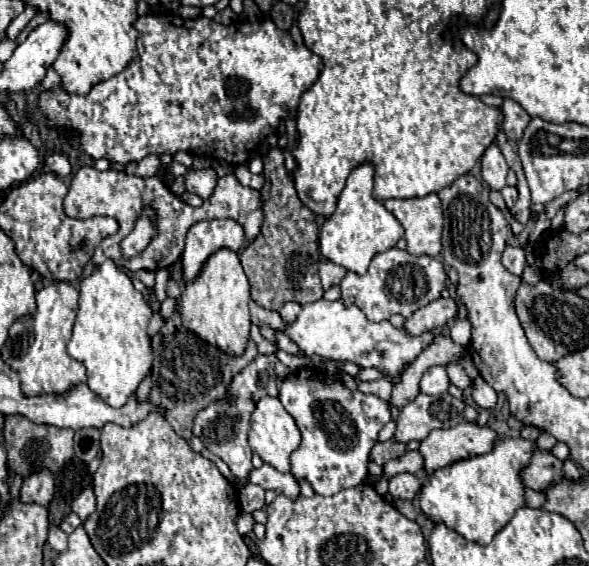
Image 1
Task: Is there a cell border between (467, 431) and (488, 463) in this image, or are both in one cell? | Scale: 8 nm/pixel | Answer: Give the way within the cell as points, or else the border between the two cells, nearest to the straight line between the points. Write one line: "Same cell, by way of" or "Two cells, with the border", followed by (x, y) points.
Two cells, with the border (424, 475), (430, 475), (432, 472), (452, 464), (452, 462), (464, 460), (464, 458), (473, 458), (480, 454), (487, 454), (494, 448), (497, 441)

